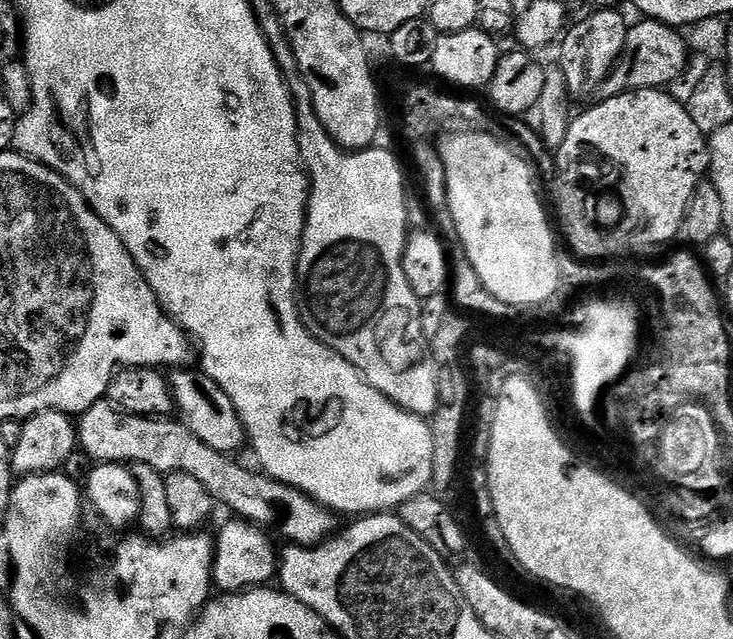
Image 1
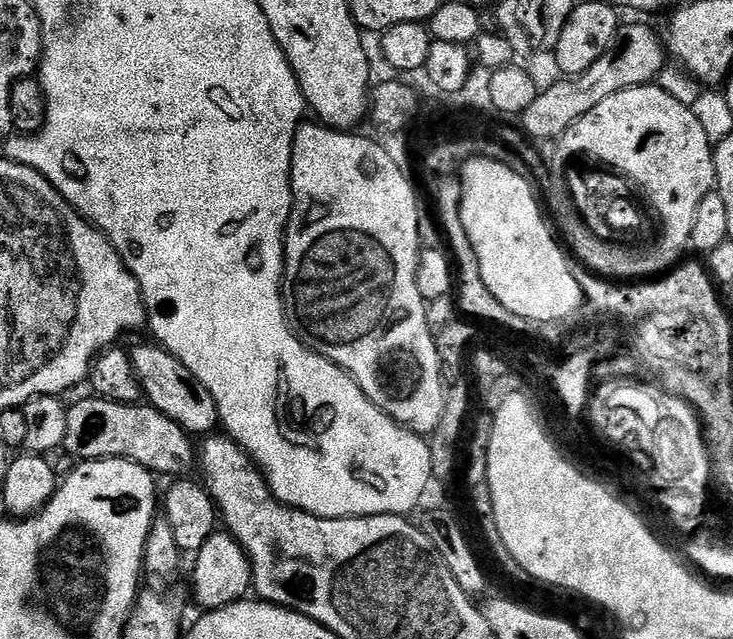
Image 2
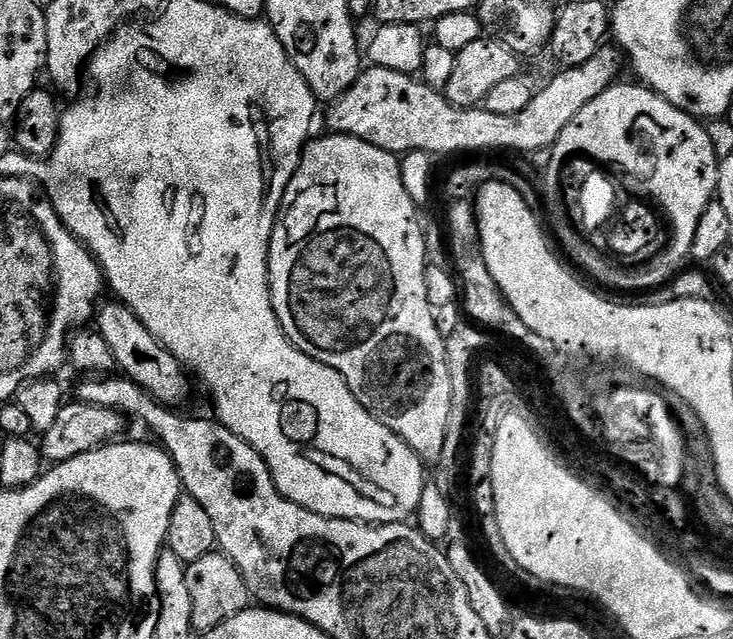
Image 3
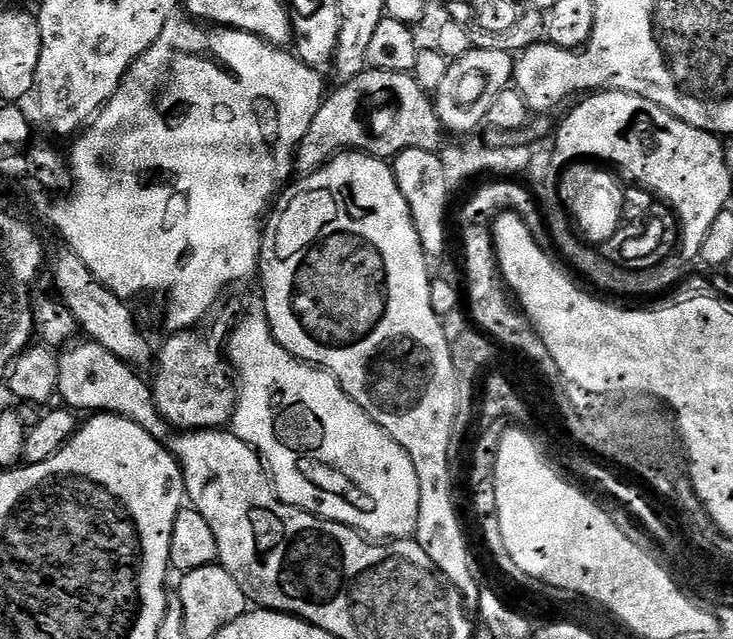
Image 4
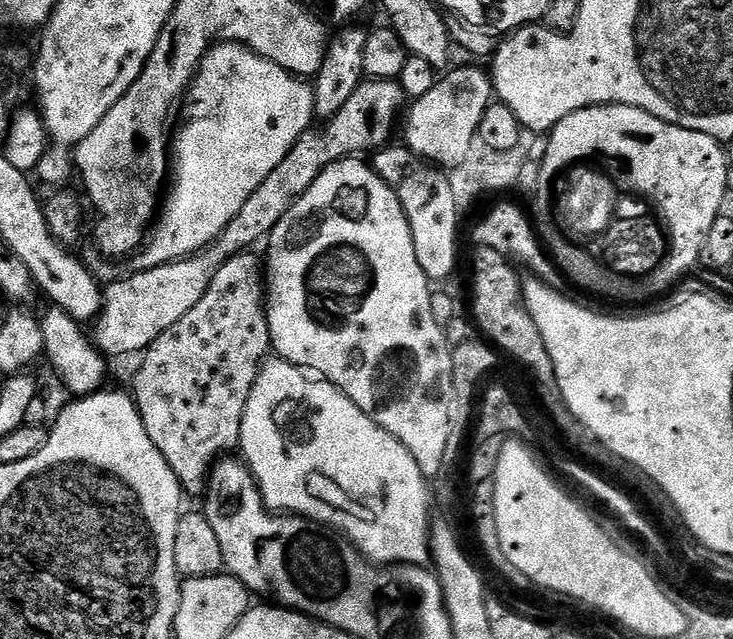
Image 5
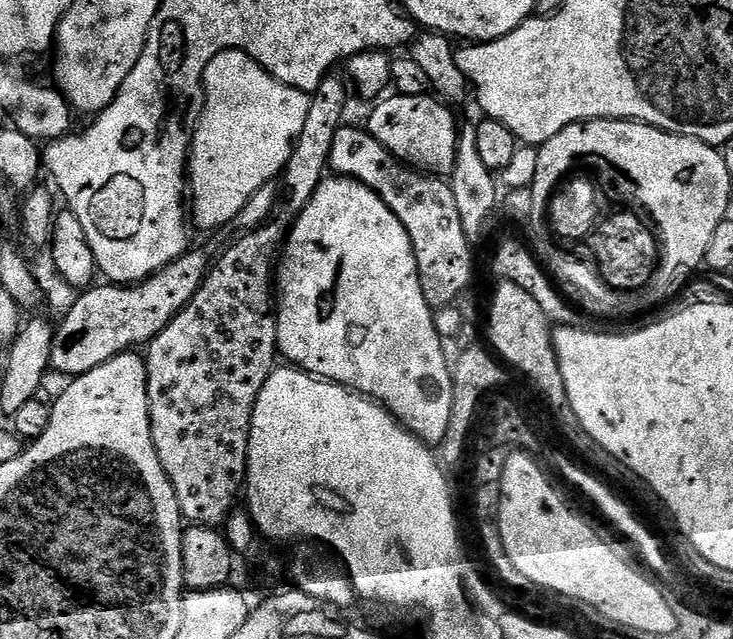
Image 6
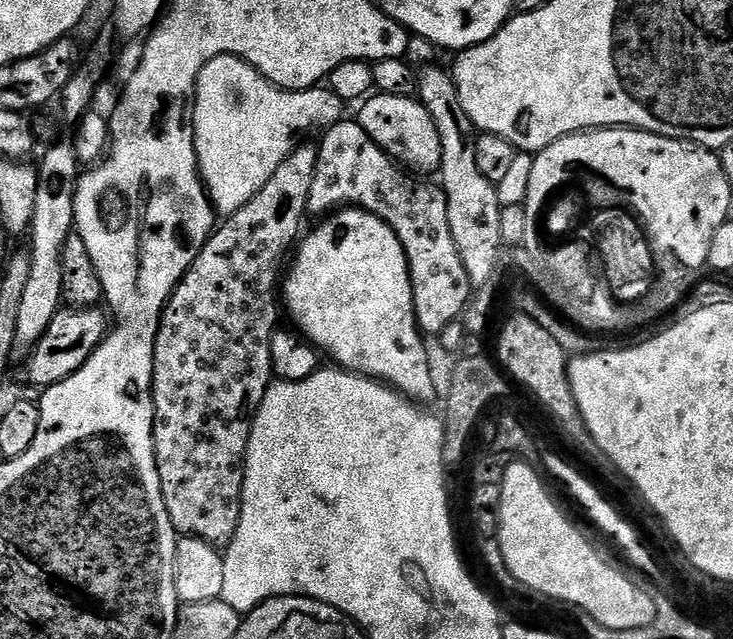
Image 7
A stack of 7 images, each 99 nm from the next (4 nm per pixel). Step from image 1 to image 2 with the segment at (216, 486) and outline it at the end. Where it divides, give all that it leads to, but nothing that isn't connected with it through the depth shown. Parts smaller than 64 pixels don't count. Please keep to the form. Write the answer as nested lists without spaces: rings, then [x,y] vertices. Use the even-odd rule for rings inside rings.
[[[91,399],[80,400],[67,409],[63,451],[77,456],[77,461],[129,460],[160,478],[180,478],[197,467],[198,448],[193,437],[157,408],[144,402],[119,404],[113,400]]]

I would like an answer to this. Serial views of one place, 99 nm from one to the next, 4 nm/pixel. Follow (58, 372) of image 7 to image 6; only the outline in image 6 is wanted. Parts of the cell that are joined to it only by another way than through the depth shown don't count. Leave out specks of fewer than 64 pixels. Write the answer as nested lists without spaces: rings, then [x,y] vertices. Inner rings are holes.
[[[193,247],[191,250],[183,252],[174,262],[170,262],[162,270],[158,270],[153,276],[147,276],[139,284],[113,284],[111,282],[100,282],[95,286],[81,291],[80,296],[72,304],[72,309],[64,316],[64,321],[52,334],[52,349],[50,350],[50,368],[53,373],[61,372],[67,378],[75,378],[110,362],[110,358],[121,356],[123,352],[130,352],[146,346],[170,322],[181,310],[198,294],[202,282],[208,276],[210,267],[210,256],[202,249]]]

